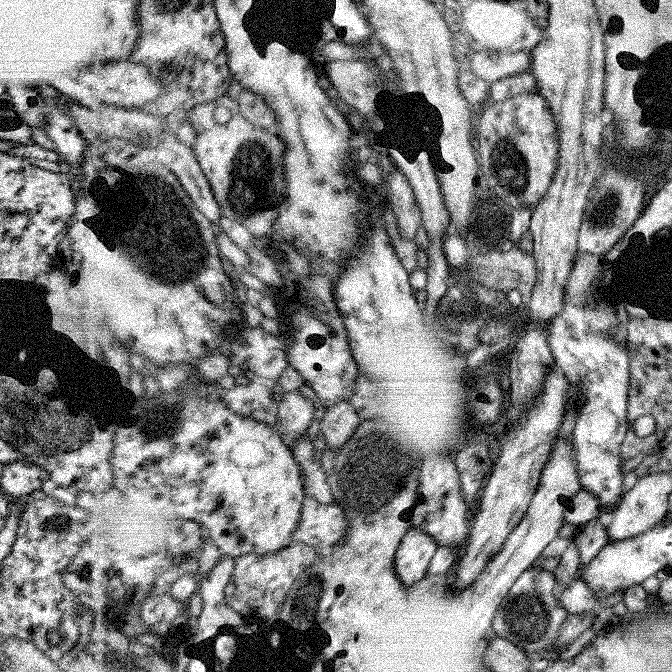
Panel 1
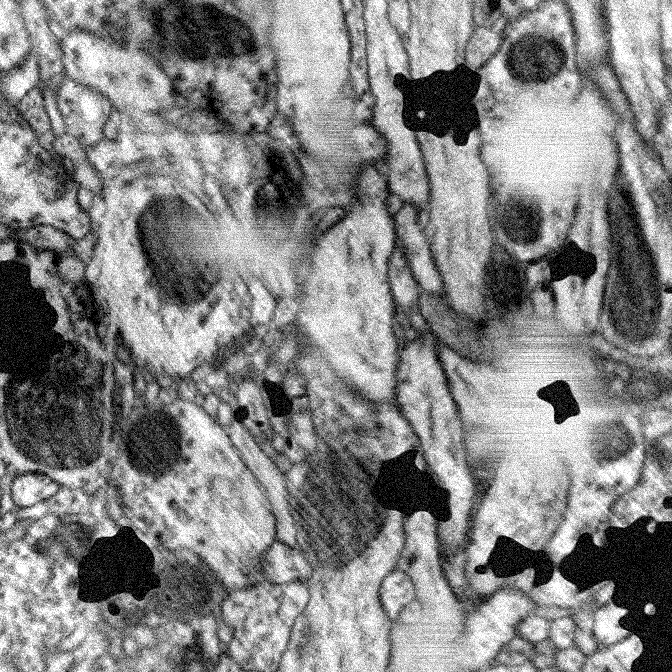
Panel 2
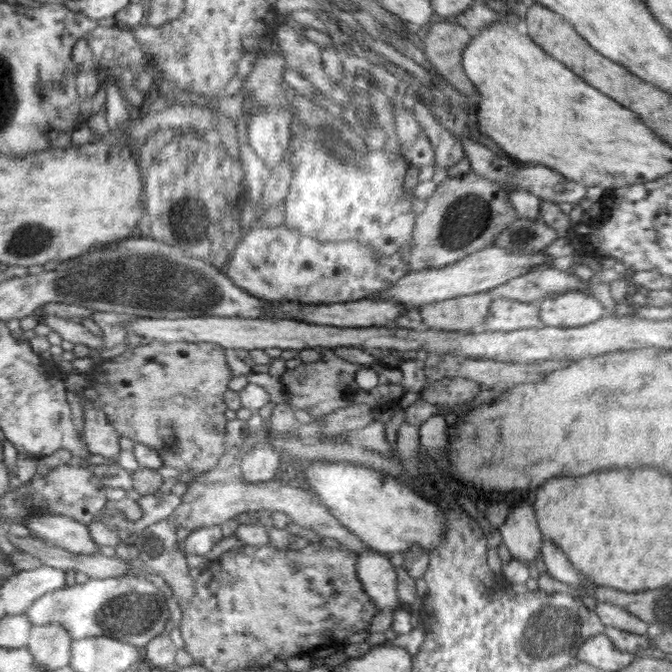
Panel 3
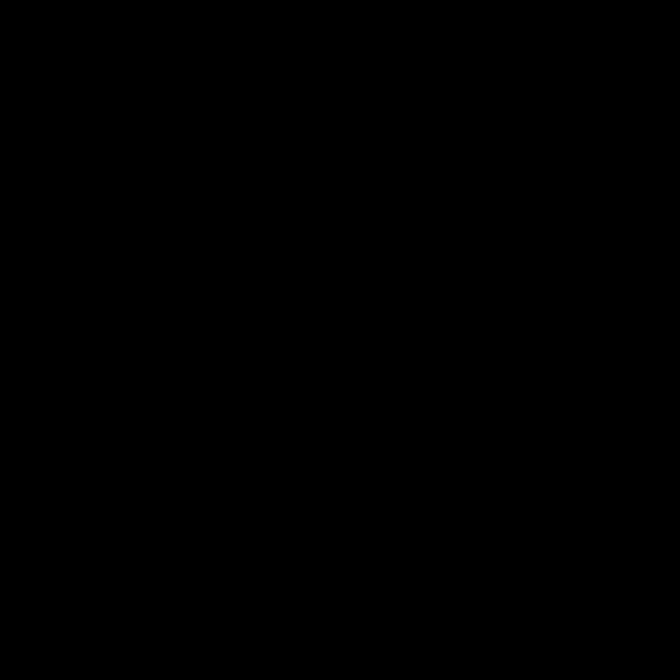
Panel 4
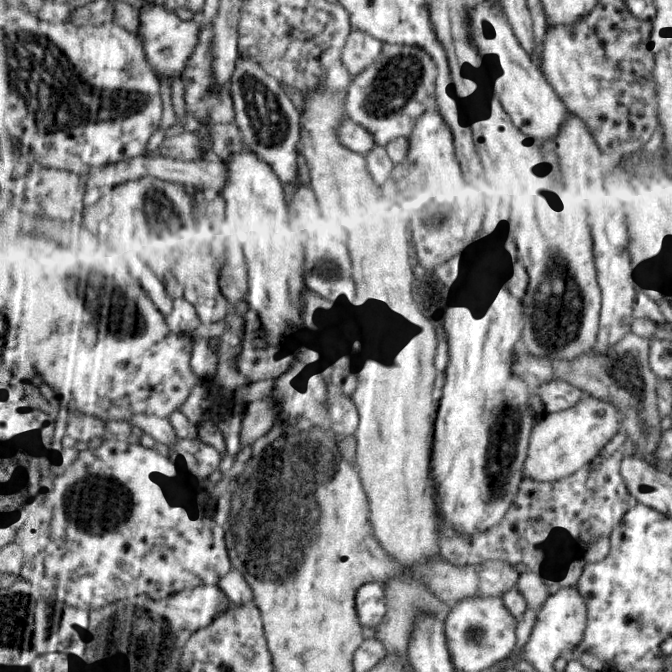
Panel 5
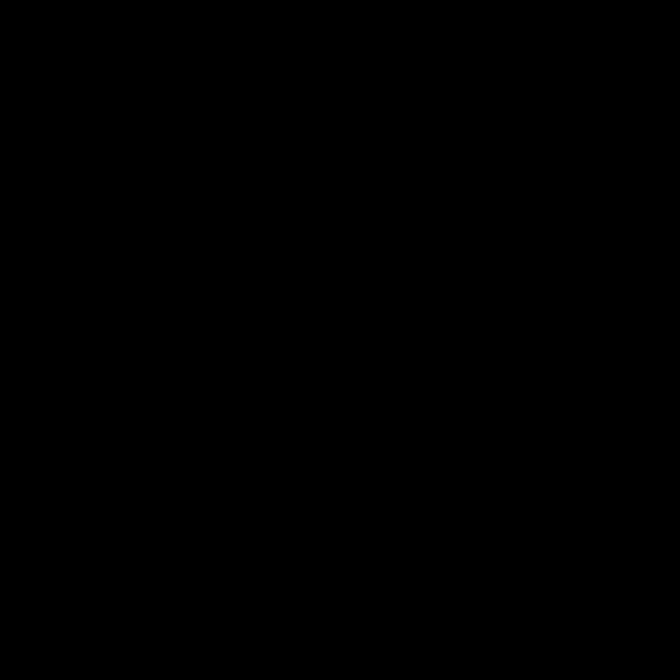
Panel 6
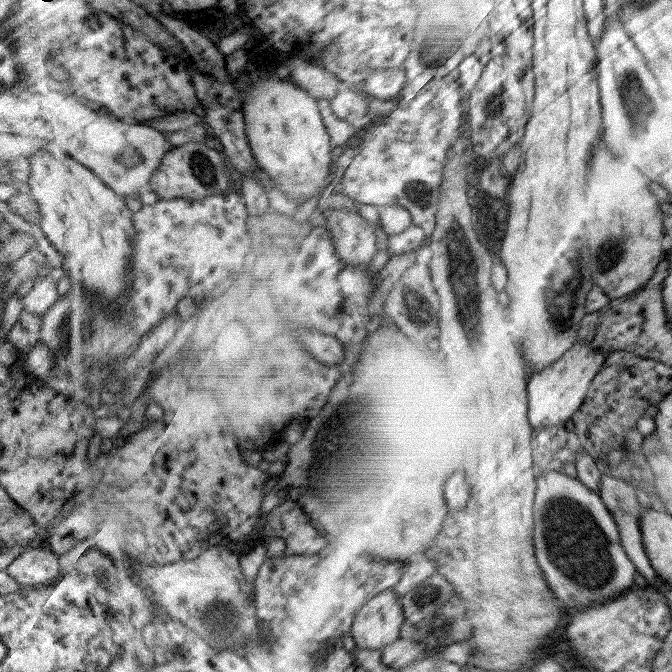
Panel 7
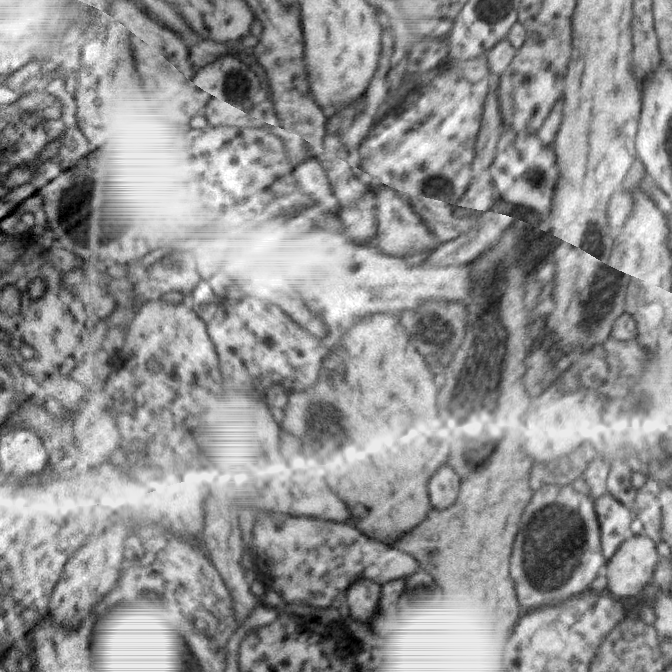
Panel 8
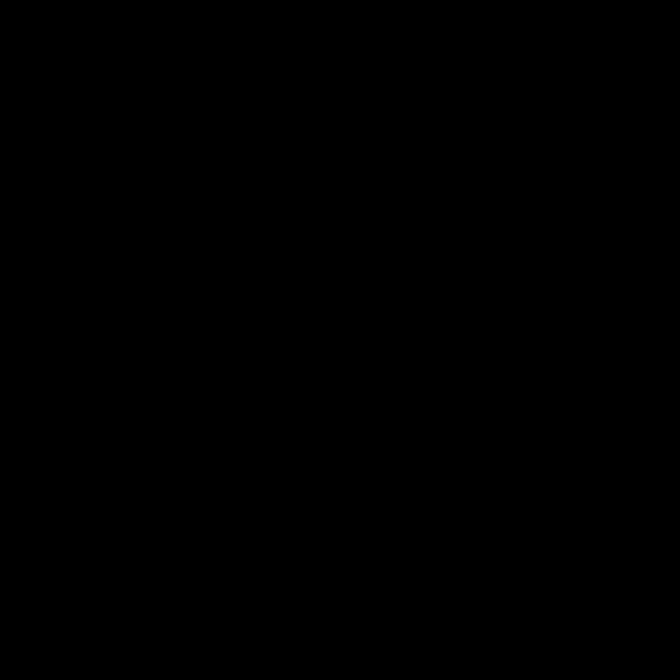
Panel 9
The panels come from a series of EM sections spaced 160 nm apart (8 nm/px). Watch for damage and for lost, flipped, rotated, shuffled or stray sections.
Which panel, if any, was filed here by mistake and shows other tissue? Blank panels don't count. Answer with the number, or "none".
3

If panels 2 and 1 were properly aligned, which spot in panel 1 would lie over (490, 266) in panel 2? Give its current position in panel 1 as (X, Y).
(485, 211)

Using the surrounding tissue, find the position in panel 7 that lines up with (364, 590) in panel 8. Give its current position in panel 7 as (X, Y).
(369, 600)

